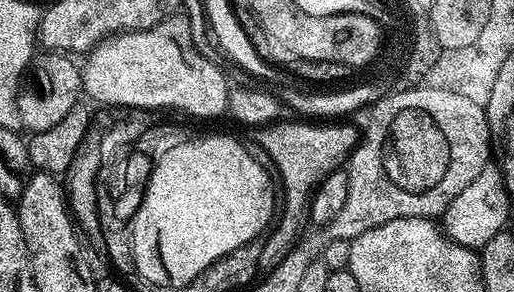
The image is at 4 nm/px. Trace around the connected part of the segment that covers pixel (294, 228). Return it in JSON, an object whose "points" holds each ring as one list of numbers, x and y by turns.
{"points":[[278,120,252,131,257,141,256,149,261,149,273,161,272,169,275,174,277,169,276,177,279,179,279,194,285,197,285,211,282,214,280,211,275,225,264,235,263,252,259,256,261,272,276,268,292,252,293,247,302,241,301,233,305,225,311,222,309,206,313,203,313,193,320,182,331,176,331,172,342,169,348,163,349,155,357,149,359,141,359,130,347,122,349,120,295,121,299,122]]}

